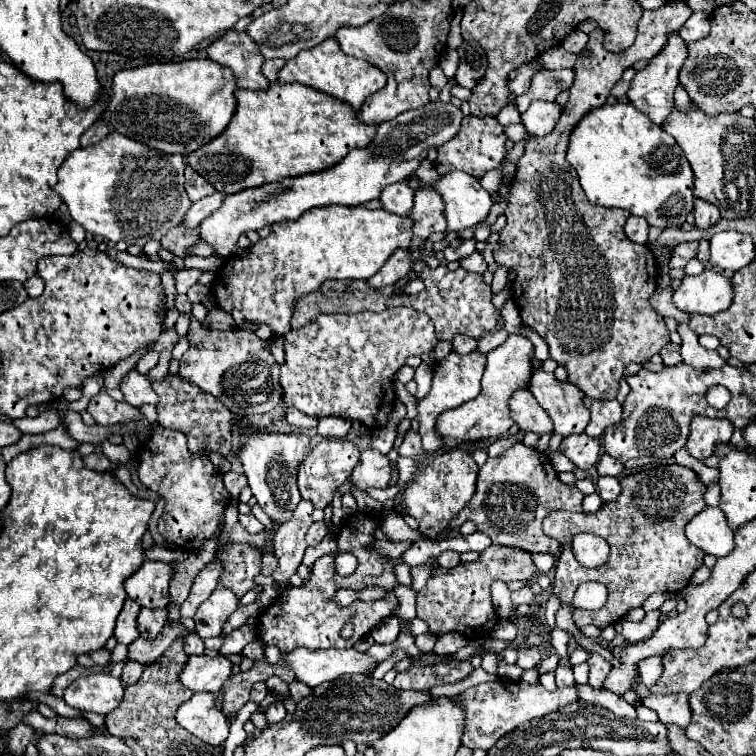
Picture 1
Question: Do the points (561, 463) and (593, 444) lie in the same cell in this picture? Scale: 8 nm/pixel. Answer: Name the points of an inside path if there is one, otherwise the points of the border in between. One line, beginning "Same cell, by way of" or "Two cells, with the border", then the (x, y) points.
Two cells, with the border (555, 452), (559, 452), (560, 454), (566, 456), (568, 460), (571, 460), (576, 465), (576, 468)

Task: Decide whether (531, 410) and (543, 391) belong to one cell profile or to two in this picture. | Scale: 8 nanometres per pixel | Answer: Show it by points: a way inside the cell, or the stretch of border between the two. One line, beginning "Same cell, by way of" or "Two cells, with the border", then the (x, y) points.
Two cells, with the border (528, 385), (538, 404), (546, 410), (548, 416), (552, 419), (553, 433)

